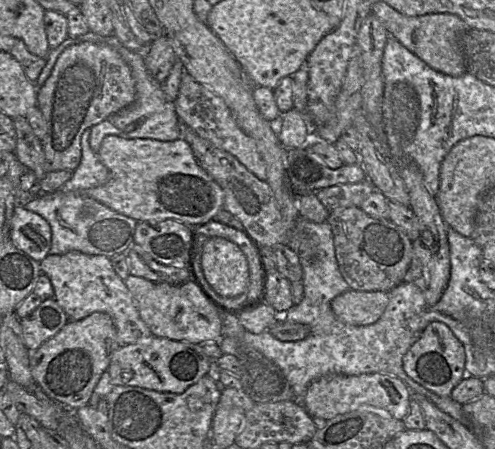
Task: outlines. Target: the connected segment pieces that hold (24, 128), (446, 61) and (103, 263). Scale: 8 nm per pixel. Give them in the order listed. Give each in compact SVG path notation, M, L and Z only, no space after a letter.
M26 117L13 119L17 133L16 159L36 175L37 181L45 176L44 150Z
M383 1L375 3L371 13L380 20L389 35L394 36L432 69L452 77L459 77L467 73L461 48L461 37L469 28L458 16L448 13L405 16Z
M70 251L61 255L48 254L40 262L41 273L48 276L54 290L54 299L67 314L69 321L81 320L94 312L111 316L120 346L149 343L154 337L141 319L133 297L114 270L111 258Z

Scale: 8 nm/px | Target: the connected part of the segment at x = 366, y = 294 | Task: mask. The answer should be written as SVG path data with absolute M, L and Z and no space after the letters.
M350 289L332 299L331 309L342 323L365 326L382 316L388 301L388 292Z

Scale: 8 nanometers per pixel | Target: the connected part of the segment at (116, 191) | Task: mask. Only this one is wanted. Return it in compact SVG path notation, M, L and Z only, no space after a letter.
M106 136L98 151L110 172L109 180L87 190L87 196L137 222L177 220L189 227L209 222L224 209L222 188L198 165L190 145L183 139L157 141Z

